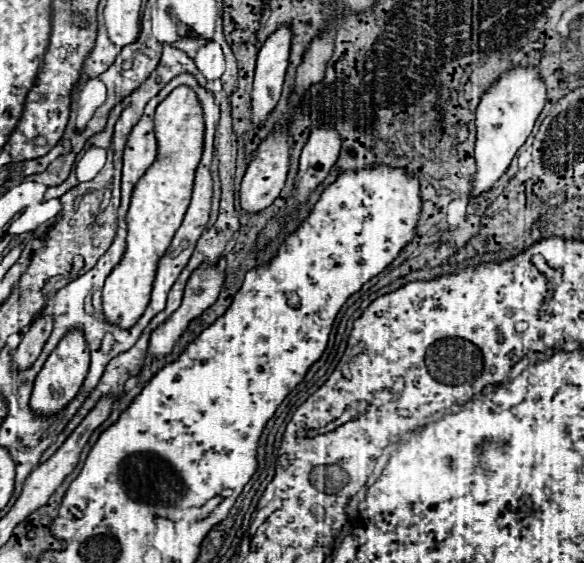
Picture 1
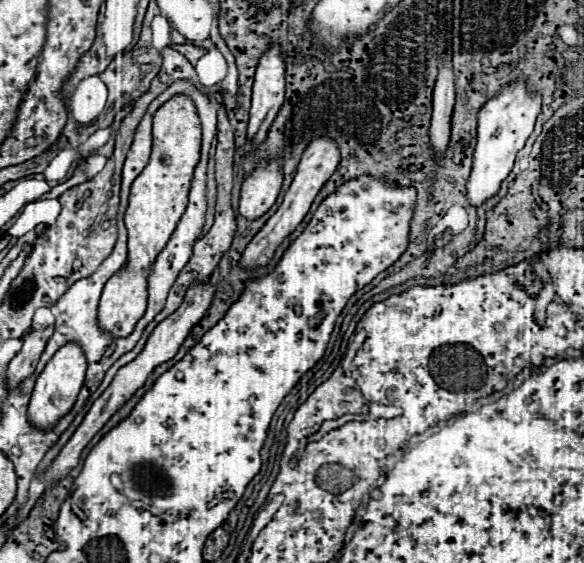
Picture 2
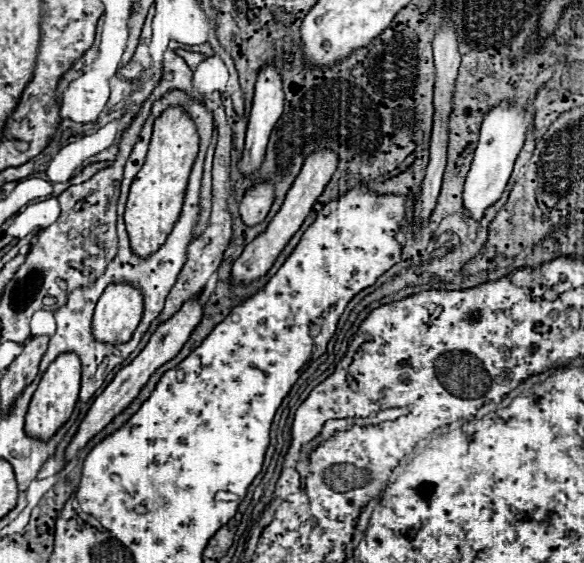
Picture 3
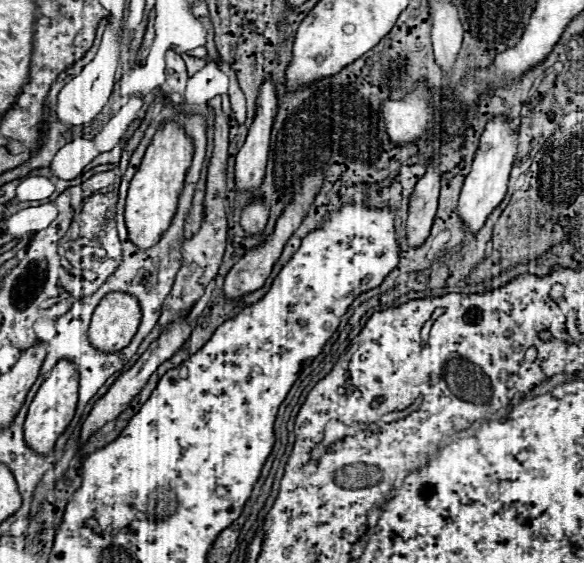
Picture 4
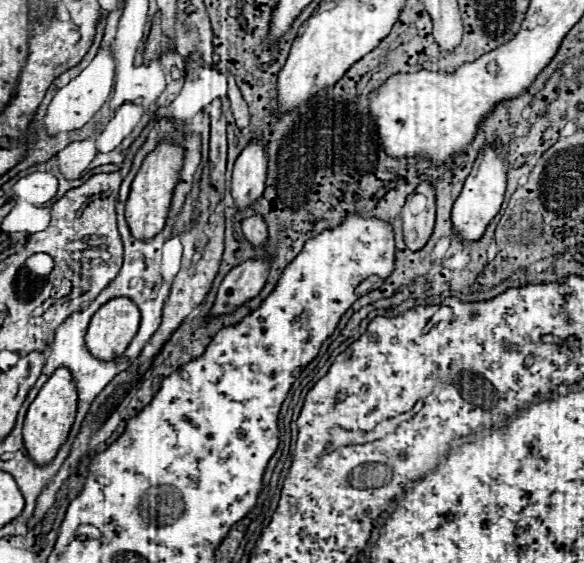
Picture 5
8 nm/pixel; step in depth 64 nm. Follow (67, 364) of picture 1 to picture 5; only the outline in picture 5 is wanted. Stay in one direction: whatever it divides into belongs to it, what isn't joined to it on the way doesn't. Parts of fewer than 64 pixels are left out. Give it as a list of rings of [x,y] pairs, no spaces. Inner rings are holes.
[[[58,368],[50,380],[42,386],[42,390],[38,392],[36,400],[30,404],[26,420],[24,420],[24,446],[30,454],[30,458],[34,460],[34,464],[38,466],[46,466],[54,460],[54,456],[58,454],[58,448],[66,442],[68,432],[74,424],[74,416],[76,416],[76,386],[72,382],[72,376],[66,368]]]

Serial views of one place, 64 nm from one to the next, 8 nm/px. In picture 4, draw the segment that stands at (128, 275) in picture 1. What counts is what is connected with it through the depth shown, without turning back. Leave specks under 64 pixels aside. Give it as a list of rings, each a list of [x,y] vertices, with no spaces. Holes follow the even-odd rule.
[[[168,122],[156,132],[152,144],[142,158],[138,172],[130,182],[126,198],[126,228],[130,240],[138,248],[152,248],[168,230],[178,206],[178,196],[184,186],[186,170],[192,162],[192,154],[192,142],[178,122]],[[126,292],[108,294],[92,314],[88,340],[100,352],[120,352],[134,338],[140,318],[140,304],[134,296]]]

